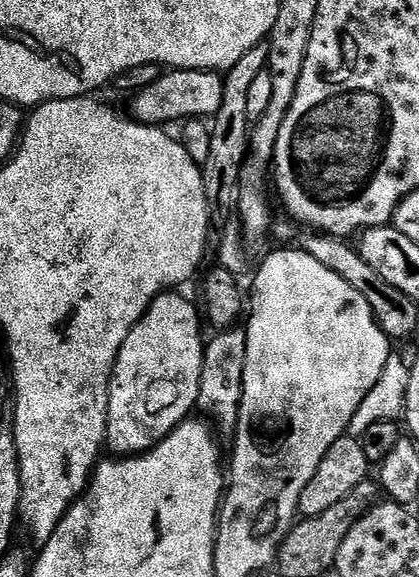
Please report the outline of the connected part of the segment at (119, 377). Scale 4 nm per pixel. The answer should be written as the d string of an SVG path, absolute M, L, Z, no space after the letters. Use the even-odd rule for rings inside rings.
M164 291L164 292L160 293L158 297L155 297L153 299L153 303L145 311L145 315L143 316L143 318L140 319L140 321L137 322L136 325L134 327L132 327L132 329L129 331L129 335L125 339L125 343L123 344L123 346L121 347L121 351L117 355L117 359L115 360L115 366L113 367L113 371L111 372L111 390L109 391L109 411L107 412L107 440L105 442L106 448L108 450L112 449L112 451L115 452L112 454L115 454L115 455L138 455L140 453L147 453L157 443L161 443L162 441L164 441L166 439L166 437L168 435L170 435L171 432L173 432L174 429L176 429L176 427L178 427L179 424L182 423L182 421L188 420L188 418L190 418L192 416L193 410L199 404L199 388L201 387L201 367L203 366L203 347L205 344L205 336L203 337L204 322L201 320L201 313L200 313L200 310L197 308L197 305L196 305L197 310L195 310L194 303L191 302L189 298L182 297L182 295L179 293L182 293L182 292Z

